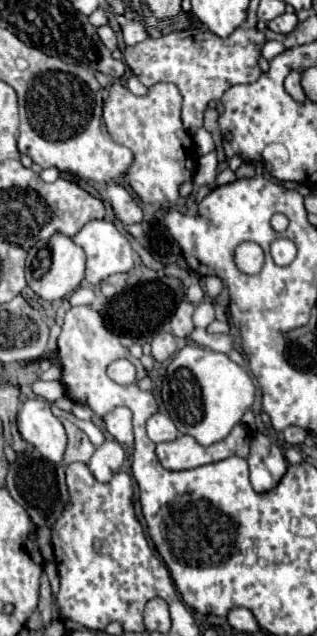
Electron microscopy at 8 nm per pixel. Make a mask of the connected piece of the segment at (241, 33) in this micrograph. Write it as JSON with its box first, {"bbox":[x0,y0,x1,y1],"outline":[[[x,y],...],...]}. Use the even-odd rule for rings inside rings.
{"bbox":[123,28,265,134],"outline":[[[203,28],[171,32],[161,38],[145,38],[143,42],[125,48],[123,60],[133,74],[145,84],[173,82],[183,96],[183,124],[189,134],[201,128],[203,112],[211,100],[219,100],[233,84],[249,84],[259,76],[257,58],[265,38],[257,38],[255,30],[235,30],[227,38],[219,38]]]}

